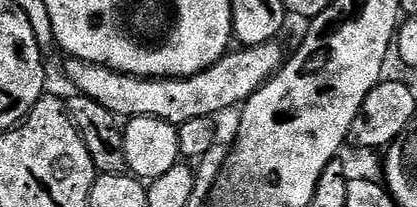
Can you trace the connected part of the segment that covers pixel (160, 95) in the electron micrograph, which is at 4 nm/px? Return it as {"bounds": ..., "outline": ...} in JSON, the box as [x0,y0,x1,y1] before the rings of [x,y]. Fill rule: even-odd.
{"bounds":[67,42,285,125],"outline":[[[272,42],[270,44],[259,44],[256,48],[248,48],[246,46],[240,47],[238,50],[240,52],[235,52],[236,50],[228,51],[226,56],[221,57],[217,63],[213,66],[209,66],[203,72],[197,73],[196,76],[169,76],[166,78],[148,78],[145,76],[129,76],[125,72],[114,72],[112,68],[106,68],[103,64],[86,64],[84,60],[77,60],[74,58],[68,59],[67,64],[67,76],[69,79],[75,83],[74,91],[76,93],[88,96],[89,98],[93,98],[93,102],[101,102],[101,106],[105,106],[105,110],[109,110],[111,115],[116,118],[134,118],[136,116],[148,116],[149,118],[157,118],[158,120],[164,120],[167,124],[180,125],[185,122],[189,122],[192,118],[205,118],[206,116],[210,116],[212,118],[218,117],[218,112],[223,112],[226,108],[231,108],[236,104],[236,106],[242,105],[247,101],[254,92],[257,91],[258,88],[263,87],[264,84],[267,83],[268,80],[271,79],[272,76],[275,75],[276,72],[279,71],[280,68],[283,67],[285,63],[285,52],[282,52],[281,49],[278,48],[278,43]]]}

